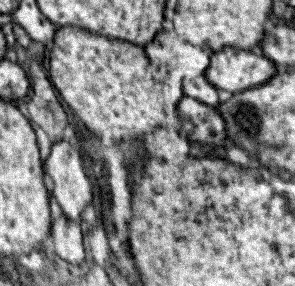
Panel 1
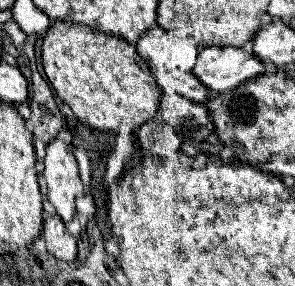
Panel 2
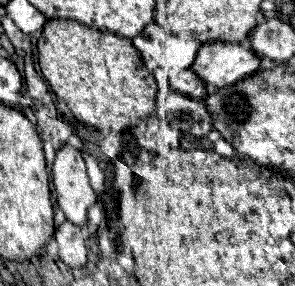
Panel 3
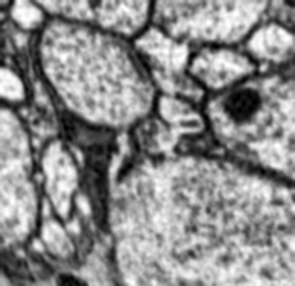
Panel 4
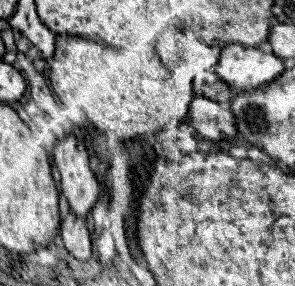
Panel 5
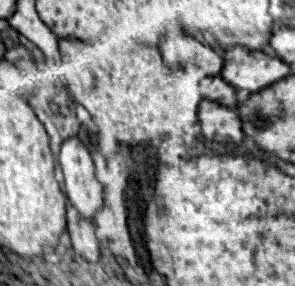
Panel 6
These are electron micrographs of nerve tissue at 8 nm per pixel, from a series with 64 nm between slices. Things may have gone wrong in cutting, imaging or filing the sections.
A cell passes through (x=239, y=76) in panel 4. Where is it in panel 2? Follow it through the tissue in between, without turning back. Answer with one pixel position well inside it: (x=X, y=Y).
(x=223, y=69)

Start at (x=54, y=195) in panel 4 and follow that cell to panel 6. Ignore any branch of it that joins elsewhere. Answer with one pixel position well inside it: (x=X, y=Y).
(x=85, y=191)

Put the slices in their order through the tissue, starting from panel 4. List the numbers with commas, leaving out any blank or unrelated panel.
4, 2, 3, 1, 5, 6

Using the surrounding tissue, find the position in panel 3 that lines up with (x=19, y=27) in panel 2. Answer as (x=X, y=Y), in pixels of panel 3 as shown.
(x=12, y=21)

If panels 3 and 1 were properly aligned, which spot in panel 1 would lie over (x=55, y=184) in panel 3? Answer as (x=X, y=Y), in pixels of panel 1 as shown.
(x=48, y=178)

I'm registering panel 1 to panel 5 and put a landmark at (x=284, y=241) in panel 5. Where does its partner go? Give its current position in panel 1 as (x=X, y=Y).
(x=280, y=245)

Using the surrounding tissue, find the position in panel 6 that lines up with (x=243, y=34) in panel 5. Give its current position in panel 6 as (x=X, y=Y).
(x=244, y=35)

